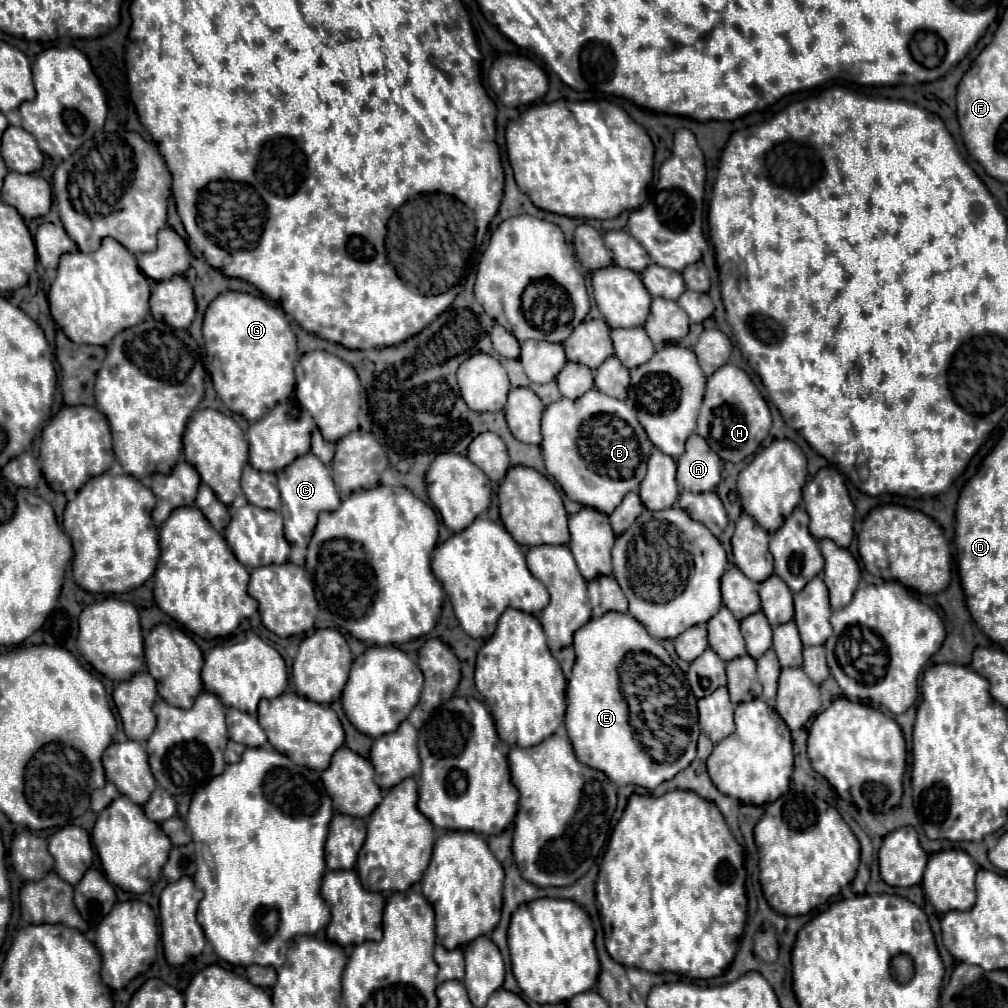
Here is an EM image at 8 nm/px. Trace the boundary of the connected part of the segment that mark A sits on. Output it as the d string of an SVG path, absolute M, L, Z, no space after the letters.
M692 434L686 442L684 454L676 460L678 484L684 490L708 492L720 482L720 456L698 434Z

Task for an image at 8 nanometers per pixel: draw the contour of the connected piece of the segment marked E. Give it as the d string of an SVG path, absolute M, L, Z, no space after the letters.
M608 612L600 618L592 618L574 634L576 662L572 666L572 676L566 686L566 730L570 742L576 750L580 762L602 770L614 784L636 784L654 790L660 782L674 778L688 762L696 757L700 728L694 724L690 730L688 748L672 762L654 762L642 749L640 740L634 738L632 726L628 724L628 704L622 698L618 684L618 666L628 650L648 650L658 656L664 664L672 664L668 652L660 646L656 638L648 638L648 632L636 618L628 612Z

